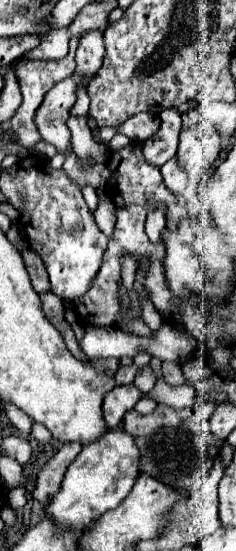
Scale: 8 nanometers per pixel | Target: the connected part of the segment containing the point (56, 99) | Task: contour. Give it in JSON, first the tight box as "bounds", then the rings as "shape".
{"bounds":[34,74,82,152],"shape":[[[74,74],[72,78],[66,78],[60,84],[54,84],[36,110],[34,124],[36,124],[42,140],[56,144],[56,148],[60,152],[70,148],[70,130],[66,126],[66,118],[68,118],[70,108],[76,102],[74,92],[80,82],[82,82],[80,76]]]}

